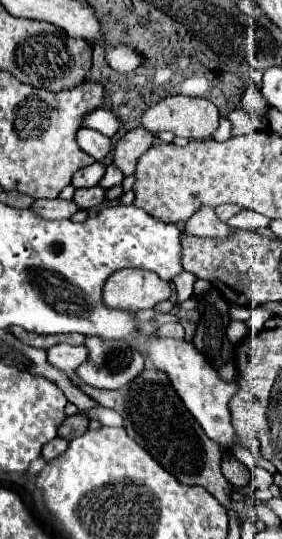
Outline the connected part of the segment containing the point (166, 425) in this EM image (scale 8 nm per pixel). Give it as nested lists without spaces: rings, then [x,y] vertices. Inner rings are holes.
[[[145,368],[131,386],[119,388],[119,390],[101,390],[87,384],[79,384],[79,390],[85,392],[89,398],[93,398],[97,404],[111,408],[119,412],[125,420],[127,434],[143,446],[169,474],[173,474],[179,482],[187,486],[211,486],[211,496],[219,500],[225,508],[231,504],[231,484],[221,474],[221,450],[207,434],[199,428],[195,418],[187,412],[175,390],[169,386],[167,374]],[[165,452],[165,454],[163,454]]]

